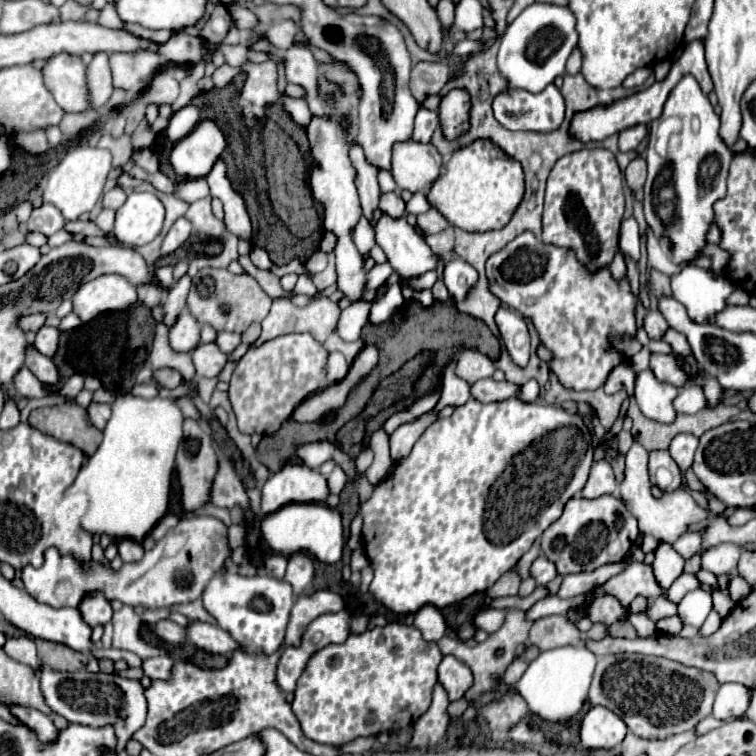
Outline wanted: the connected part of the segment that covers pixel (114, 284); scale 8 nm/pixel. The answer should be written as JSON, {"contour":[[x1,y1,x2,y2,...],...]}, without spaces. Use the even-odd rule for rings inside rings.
{"contour":[[105,274,87,284,83,284,73,296,73,312,83,320,91,322,101,312,125,310,137,300,135,286,123,276]]}

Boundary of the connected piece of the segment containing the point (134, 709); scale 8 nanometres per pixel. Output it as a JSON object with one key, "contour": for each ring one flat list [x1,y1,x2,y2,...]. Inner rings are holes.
{"contour":[[41,668,39,674,41,690,49,708,69,722,87,724,87,726,105,726,117,724,117,750,123,750,127,740,131,740,133,732,139,730,145,722,147,700,143,696,143,686,139,680,129,680,117,674,91,674,87,668,77,672,53,672,51,668]]}

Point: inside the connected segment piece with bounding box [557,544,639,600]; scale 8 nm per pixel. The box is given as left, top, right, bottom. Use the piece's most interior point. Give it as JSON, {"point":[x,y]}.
{"point":[573,584]}

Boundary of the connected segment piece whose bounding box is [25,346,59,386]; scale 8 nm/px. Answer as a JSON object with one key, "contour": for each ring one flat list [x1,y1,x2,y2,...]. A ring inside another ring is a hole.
{"contour":[[29,346,27,350,27,358,25,358,25,366,43,382,49,386,57,386,59,384,59,370,53,364,51,358,39,354,35,348]]}

